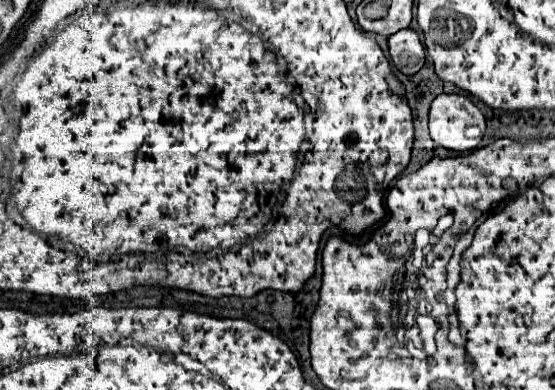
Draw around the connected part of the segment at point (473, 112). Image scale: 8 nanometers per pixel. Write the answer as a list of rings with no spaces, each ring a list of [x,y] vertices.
[[[442,93],[430,105],[430,137],[440,147],[452,151],[476,149],[480,137],[466,137],[466,127],[478,125],[486,127],[480,109],[466,97],[458,93]]]

